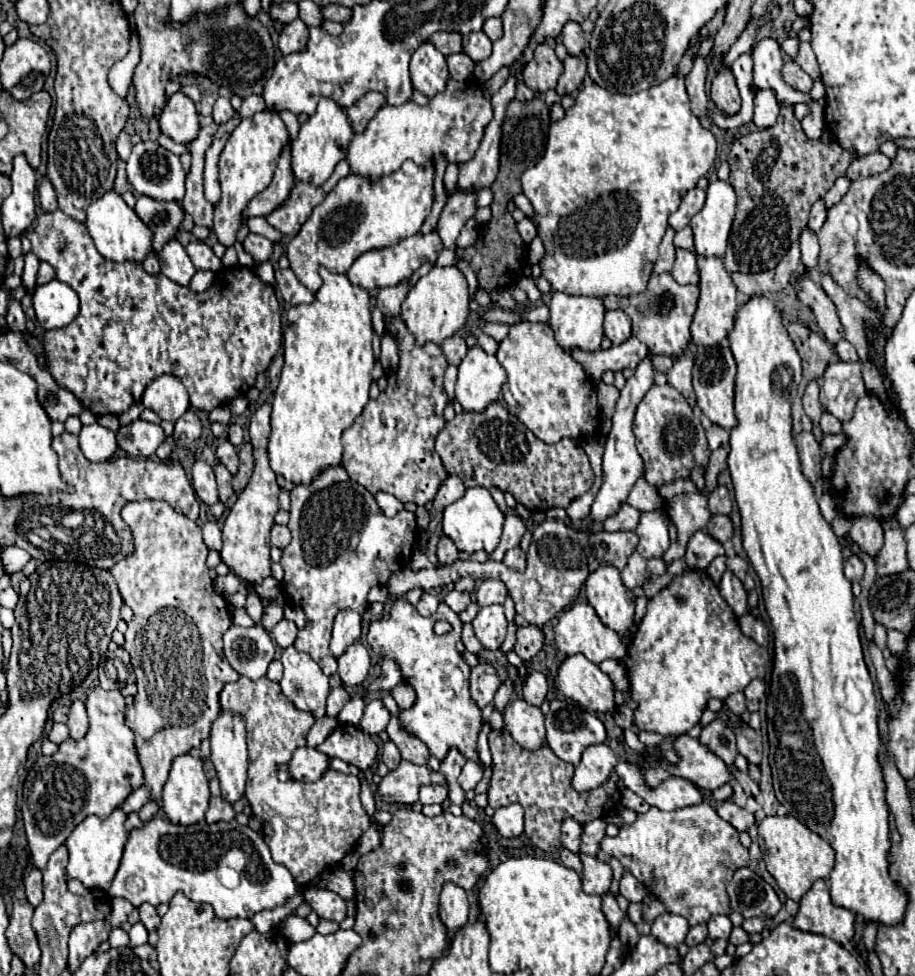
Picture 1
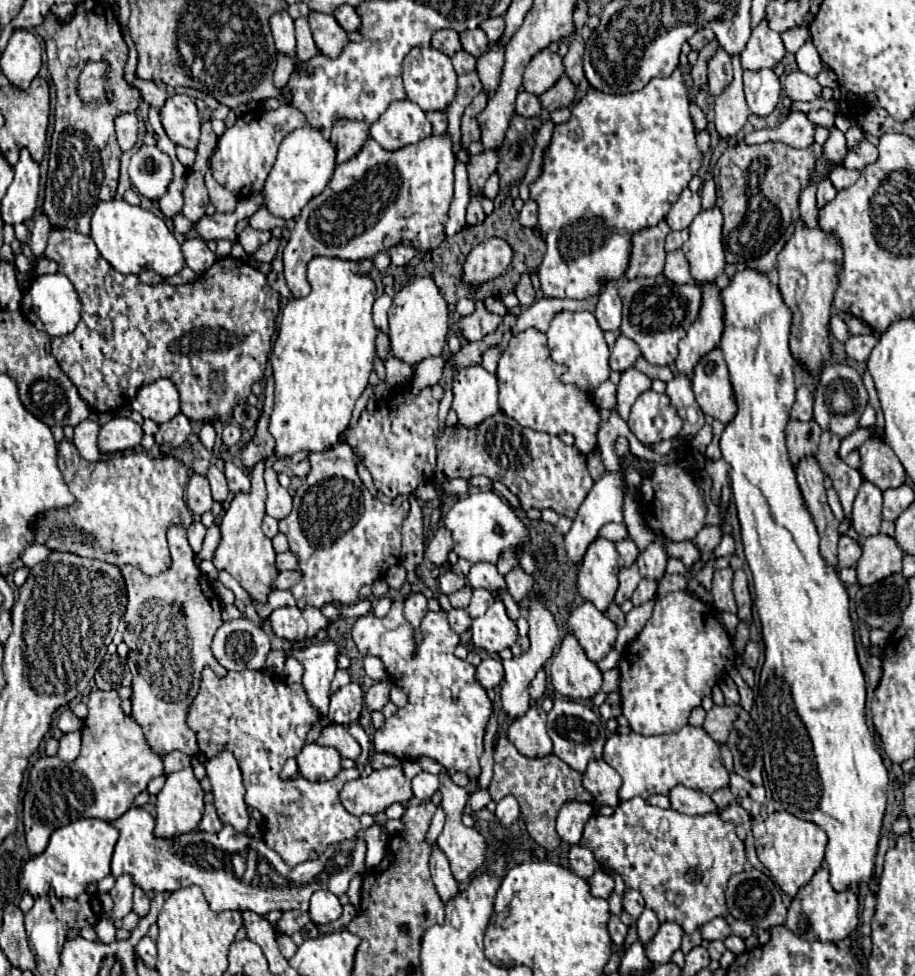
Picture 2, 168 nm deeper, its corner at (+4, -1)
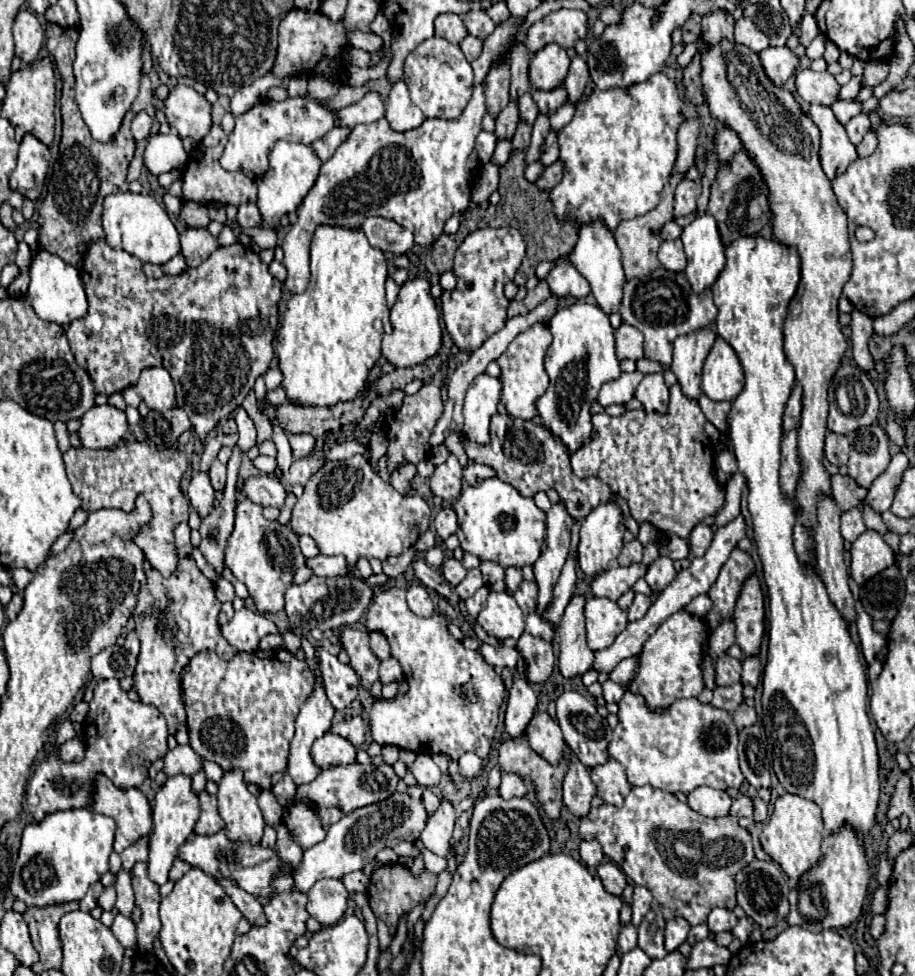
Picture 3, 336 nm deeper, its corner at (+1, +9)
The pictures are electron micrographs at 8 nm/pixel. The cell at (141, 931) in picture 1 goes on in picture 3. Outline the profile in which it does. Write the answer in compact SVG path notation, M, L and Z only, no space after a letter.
M118 914L114 918L112 932L114 932L114 936L120 940L120 944L124 948L136 948L136 928L134 928L134 922L130 918Z

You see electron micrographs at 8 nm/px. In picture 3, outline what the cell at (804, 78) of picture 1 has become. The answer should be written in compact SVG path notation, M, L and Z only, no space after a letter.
M810 68L796 70L796 90L810 104L832 106L838 100L838 82L828 72L814 72Z

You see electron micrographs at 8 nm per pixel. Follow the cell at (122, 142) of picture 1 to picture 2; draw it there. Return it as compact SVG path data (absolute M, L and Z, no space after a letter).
M121 114L115 120L115 130L117 130L117 140L121 150L131 150L137 144L137 116L135 114Z

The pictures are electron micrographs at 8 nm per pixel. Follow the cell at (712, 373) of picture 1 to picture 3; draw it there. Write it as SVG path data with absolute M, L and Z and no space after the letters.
M720 336L716 338L702 372L702 392L710 400L732 402L744 388L744 372L732 346Z

